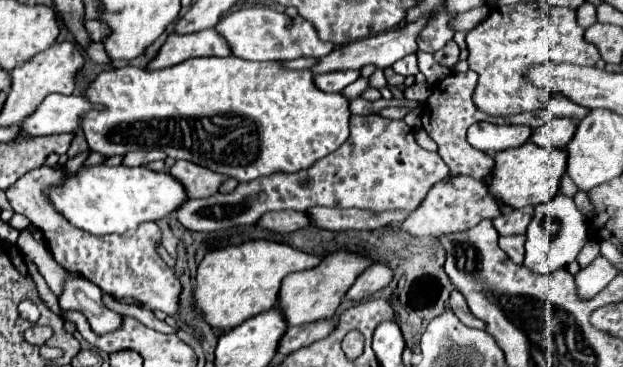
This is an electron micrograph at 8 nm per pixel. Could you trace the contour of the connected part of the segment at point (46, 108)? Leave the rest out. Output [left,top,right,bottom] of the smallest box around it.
[20,94,94,136]

